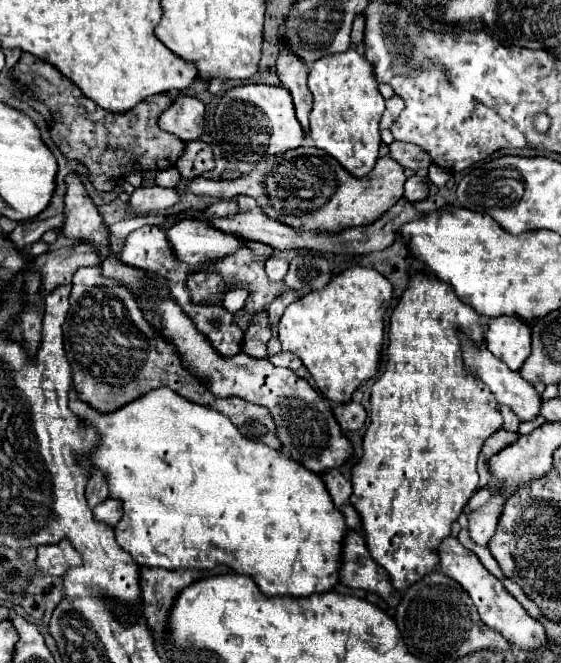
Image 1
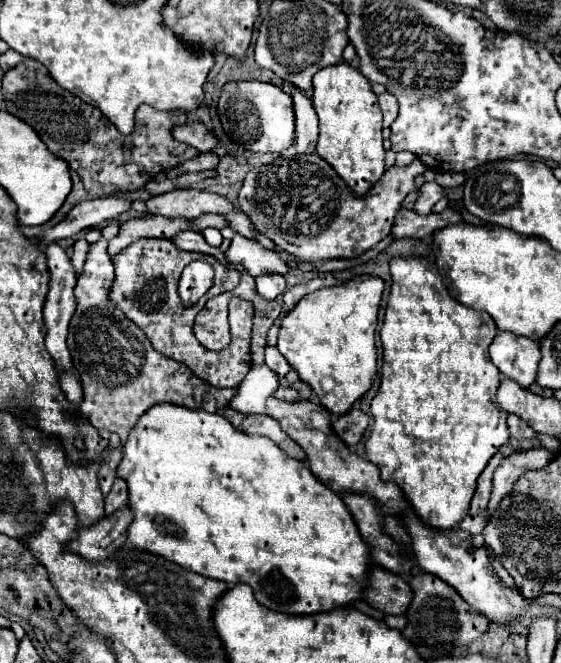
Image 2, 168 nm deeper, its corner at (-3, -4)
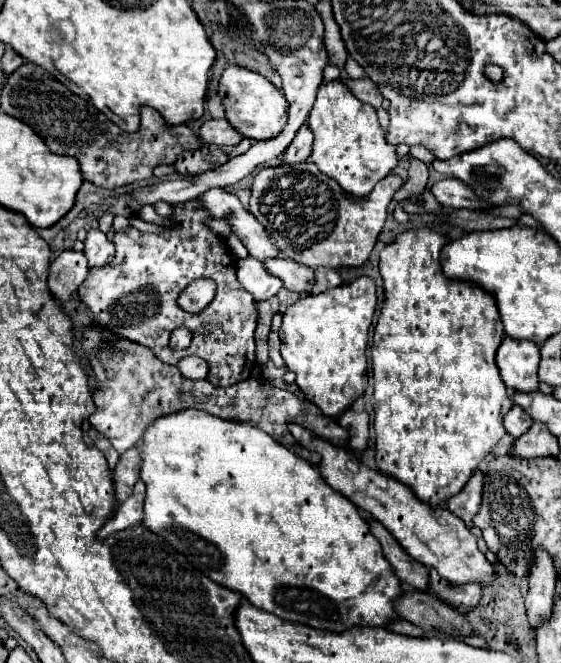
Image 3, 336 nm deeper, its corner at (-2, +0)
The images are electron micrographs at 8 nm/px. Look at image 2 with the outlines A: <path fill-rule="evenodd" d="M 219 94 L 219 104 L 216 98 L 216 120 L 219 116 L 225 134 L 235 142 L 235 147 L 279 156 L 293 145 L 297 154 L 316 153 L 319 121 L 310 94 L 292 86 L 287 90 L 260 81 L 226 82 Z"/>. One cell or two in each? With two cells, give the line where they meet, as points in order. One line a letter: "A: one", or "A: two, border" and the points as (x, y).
A: two, border (288, 89), (294, 115), (292, 144)

